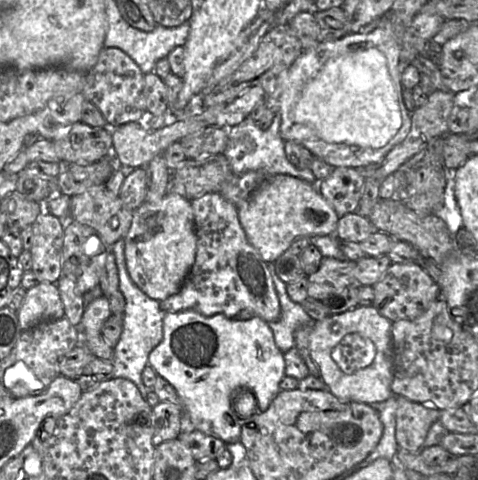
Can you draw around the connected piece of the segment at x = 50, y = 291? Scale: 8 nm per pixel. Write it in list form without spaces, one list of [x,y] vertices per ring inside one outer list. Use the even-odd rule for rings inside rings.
[[[42,282],[27,290],[17,317],[22,331],[43,321],[64,317],[64,306],[57,285]]]

